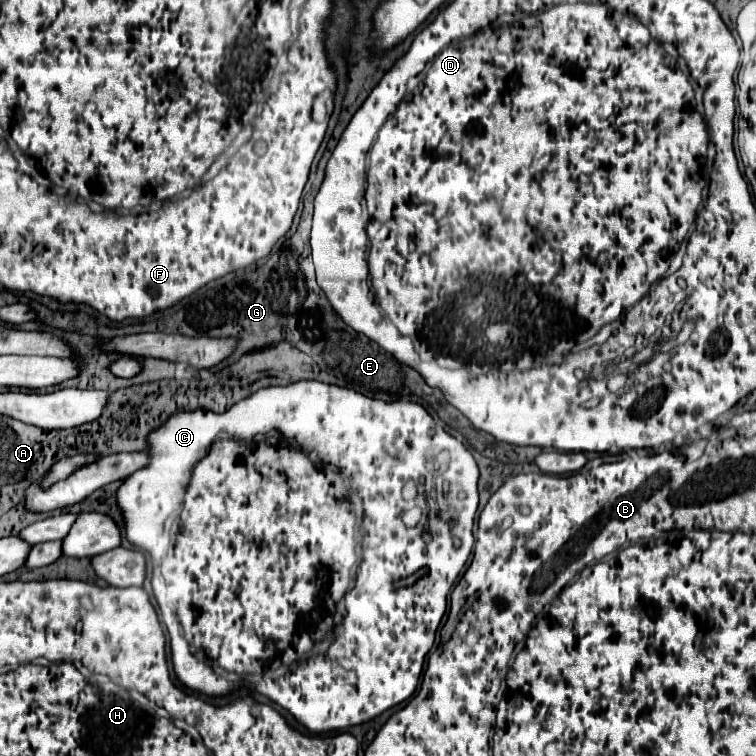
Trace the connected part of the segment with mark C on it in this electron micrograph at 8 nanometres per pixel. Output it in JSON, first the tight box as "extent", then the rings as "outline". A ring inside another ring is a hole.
{"extent":[115,380,479,734],"outline":[[[299,380],[299,382],[293,382],[289,386],[267,386],[263,390],[257,390],[253,394],[249,394],[247,398],[239,400],[235,406],[231,406],[223,414],[203,410],[203,408],[197,408],[197,410],[191,410],[191,412],[171,414],[167,418],[167,422],[163,422],[161,426],[157,426],[149,432],[147,454],[149,454],[147,466],[133,472],[125,480],[121,480],[121,486],[117,488],[115,496],[117,496],[117,506],[119,506],[123,522],[125,522],[127,540],[135,548],[145,550],[145,552],[151,554],[155,570],[157,570],[163,554],[169,548],[169,536],[165,534],[165,520],[169,518],[169,514],[181,510],[181,502],[183,502],[181,518],[177,520],[177,524],[171,530],[171,536],[177,530],[177,536],[171,538],[173,540],[173,554],[165,558],[165,564],[161,564],[161,572],[163,572],[163,578],[167,582],[167,596],[173,602],[173,604],[169,602],[169,606],[165,606],[171,612],[171,620],[167,620],[165,626],[171,624],[175,618],[179,618],[179,624],[181,624],[181,630],[183,630],[181,638],[183,638],[185,646],[183,644],[181,646],[173,644],[173,670],[175,670],[177,680],[185,688],[189,688],[193,692],[199,692],[199,694],[205,694],[205,696],[211,696],[211,698],[227,696],[227,694],[231,694],[231,685],[223,675],[216,674],[213,666],[217,666],[225,672],[235,672],[239,676],[249,674],[246,675],[245,679],[248,679],[249,684],[252,684],[254,691],[266,696],[271,702],[279,704],[283,710],[287,710],[311,734],[325,734],[325,732],[331,732],[331,730],[345,730],[345,728],[369,722],[375,716],[383,714],[385,710],[401,704],[403,700],[407,700],[415,692],[415,688],[419,684],[419,674],[421,674],[423,664],[425,664],[425,656],[434,645],[437,626],[439,626],[439,622],[445,614],[445,598],[447,598],[451,586],[455,584],[461,568],[465,566],[467,558],[472,553],[473,542],[475,542],[473,522],[475,522],[479,506],[479,468],[475,458],[465,448],[465,444],[459,442],[457,438],[453,438],[451,434],[447,434],[419,402],[375,400],[375,398],[369,398],[369,396],[365,396],[365,394],[353,390],[353,388],[341,388],[341,386],[333,386],[333,384],[325,384],[325,382],[317,382],[317,380]],[[221,432],[225,432],[227,436],[235,436],[235,438],[217,438]],[[435,470],[439,470],[439,480],[435,484],[435,496],[427,496],[427,498],[433,498],[433,510],[437,510],[437,514],[433,514],[433,522],[429,522],[429,528],[427,528],[429,534],[431,534],[431,542],[421,542],[421,538],[415,540],[415,528],[405,526],[403,520],[401,520],[403,512],[407,508],[407,502],[403,500],[401,490],[403,490],[407,480],[418,482],[420,477],[423,478],[423,490],[431,490],[431,484],[433,484],[431,478],[437,474]],[[441,502],[443,502],[443,534],[441,534]],[[362,528],[365,528],[365,532],[367,532],[367,536],[363,540],[365,552],[363,552],[362,539],[358,531]],[[343,600],[345,600],[345,606],[347,606],[345,620],[341,622],[341,624],[345,624],[345,636],[339,632],[341,624],[335,628],[335,620],[333,620],[333,614],[331,614],[333,610],[337,610],[341,606]],[[331,630],[337,630],[337,632],[335,632],[335,640],[329,646],[329,650],[323,656],[305,660],[305,656],[313,650],[311,632],[317,632],[319,638],[325,638]],[[195,648],[201,652],[203,658],[197,654]]]}

